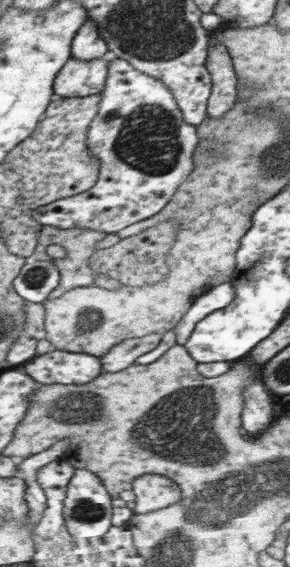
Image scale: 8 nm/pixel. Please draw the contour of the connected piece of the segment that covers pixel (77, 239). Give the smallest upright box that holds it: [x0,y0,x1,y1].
[35,226,107,300]

